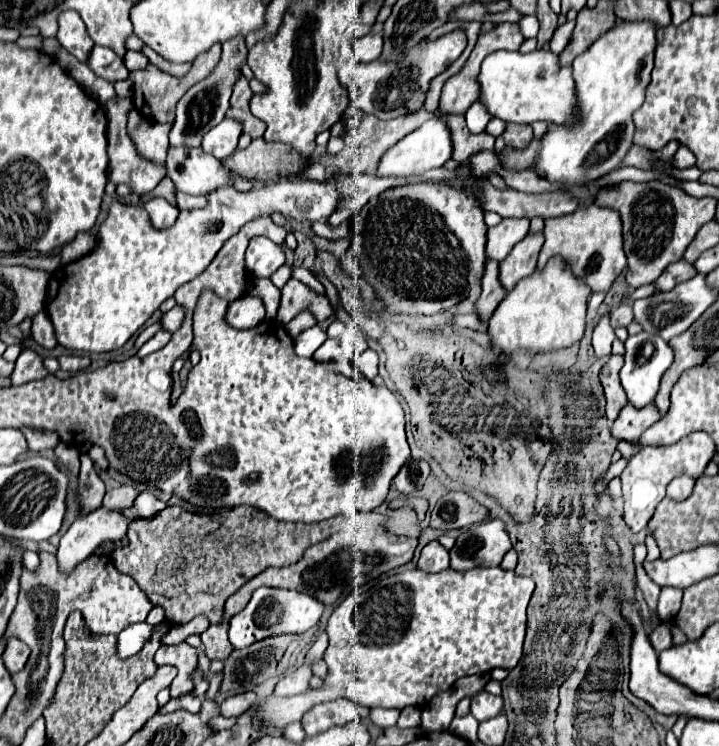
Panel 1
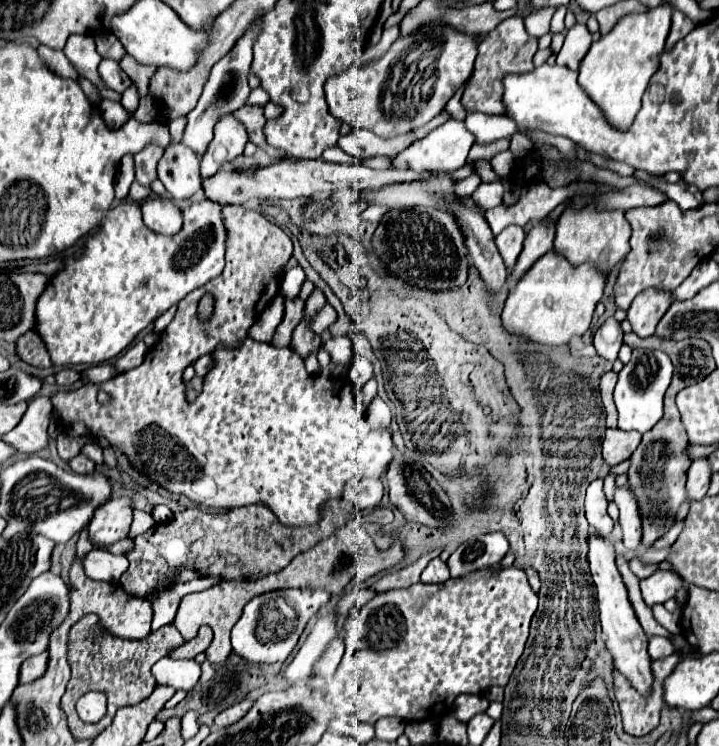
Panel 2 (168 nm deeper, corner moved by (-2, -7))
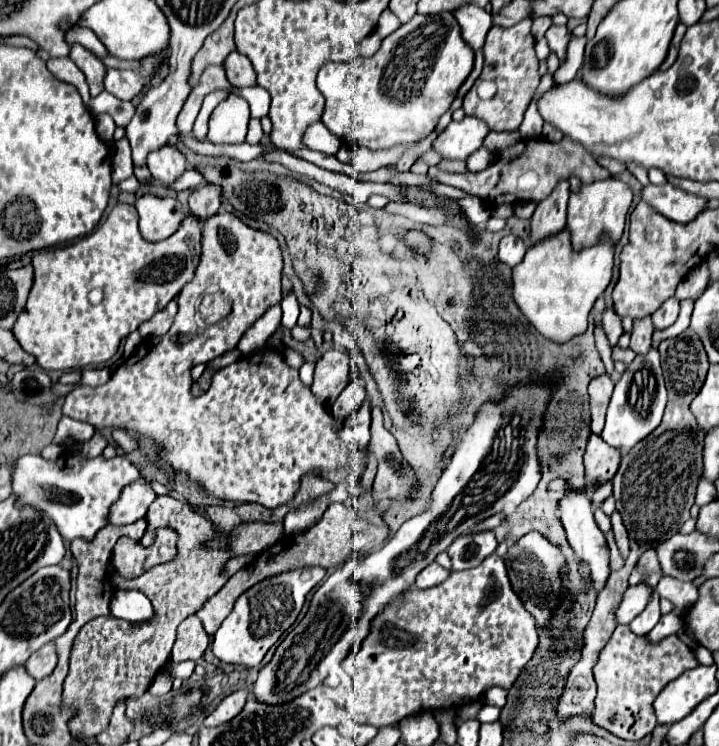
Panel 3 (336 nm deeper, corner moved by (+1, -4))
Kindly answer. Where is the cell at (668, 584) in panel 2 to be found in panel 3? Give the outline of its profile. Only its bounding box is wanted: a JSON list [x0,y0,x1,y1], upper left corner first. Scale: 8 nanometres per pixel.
[616,582,654,624]

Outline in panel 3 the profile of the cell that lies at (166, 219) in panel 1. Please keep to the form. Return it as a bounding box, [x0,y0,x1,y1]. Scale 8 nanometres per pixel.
[136,194,184,242]

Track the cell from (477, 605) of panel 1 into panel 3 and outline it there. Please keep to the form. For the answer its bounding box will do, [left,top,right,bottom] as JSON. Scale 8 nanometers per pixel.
[342,554,538,728]

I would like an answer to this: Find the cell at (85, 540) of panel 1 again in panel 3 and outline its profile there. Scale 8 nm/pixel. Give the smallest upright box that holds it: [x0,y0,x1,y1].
[108,482,156,526]

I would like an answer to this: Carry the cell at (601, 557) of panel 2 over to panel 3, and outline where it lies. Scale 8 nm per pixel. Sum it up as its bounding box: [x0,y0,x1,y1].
[560,490,610,590]

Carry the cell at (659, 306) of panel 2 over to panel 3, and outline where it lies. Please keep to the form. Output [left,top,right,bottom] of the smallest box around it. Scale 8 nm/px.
[630,316,654,354]

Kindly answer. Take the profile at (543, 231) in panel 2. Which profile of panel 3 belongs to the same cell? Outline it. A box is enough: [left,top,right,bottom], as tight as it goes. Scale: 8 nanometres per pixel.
[530,182,570,244]

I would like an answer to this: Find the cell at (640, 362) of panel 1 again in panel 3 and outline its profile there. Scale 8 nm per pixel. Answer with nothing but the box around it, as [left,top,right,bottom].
[602,348,666,454]

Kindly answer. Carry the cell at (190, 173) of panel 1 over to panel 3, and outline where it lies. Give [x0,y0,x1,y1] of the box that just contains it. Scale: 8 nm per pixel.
[148,146,186,186]

